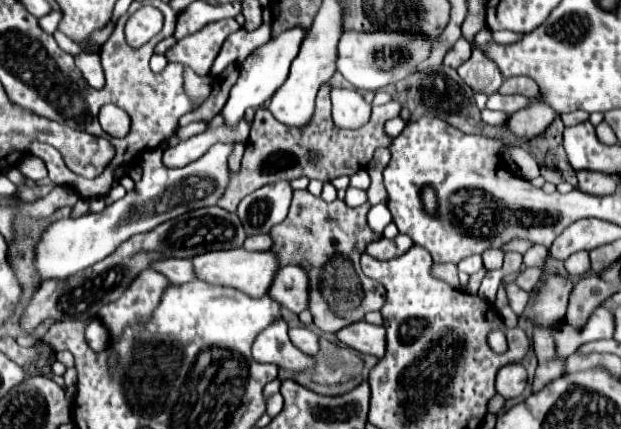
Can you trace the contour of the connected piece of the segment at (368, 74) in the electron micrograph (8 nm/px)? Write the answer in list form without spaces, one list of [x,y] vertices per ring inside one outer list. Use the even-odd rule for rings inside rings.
[[[346,32],[338,42],[336,72],[340,72],[352,86],[362,90],[380,90],[388,84],[396,84],[406,78],[416,64],[428,58],[432,40],[426,38],[406,38],[406,34],[356,34]],[[384,58],[384,64],[382,64]]]

